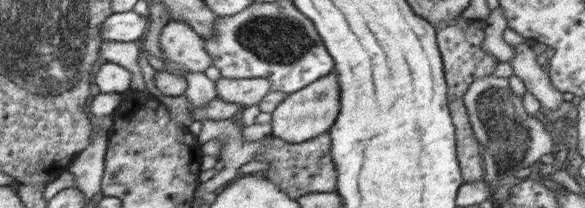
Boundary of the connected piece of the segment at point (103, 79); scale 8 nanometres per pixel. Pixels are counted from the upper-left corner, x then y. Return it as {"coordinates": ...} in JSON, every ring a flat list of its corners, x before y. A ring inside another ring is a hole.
{"coordinates":[[107,61,97,70,96,85,102,94,122,96,131,90,133,72,125,66]]}

